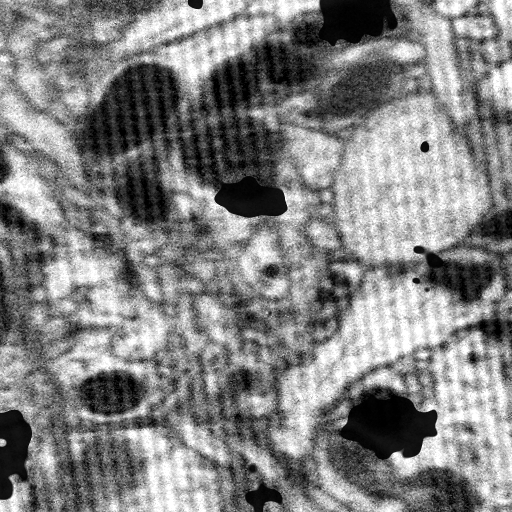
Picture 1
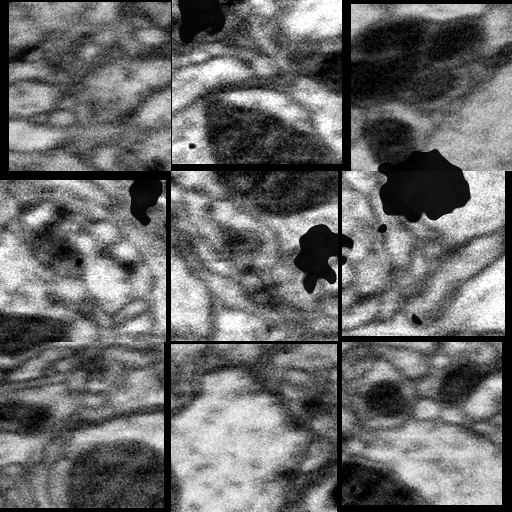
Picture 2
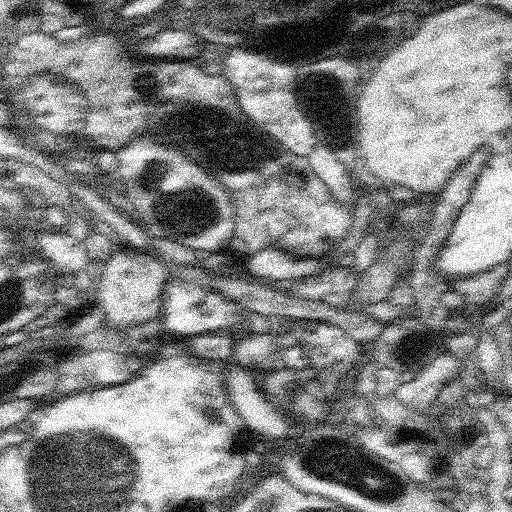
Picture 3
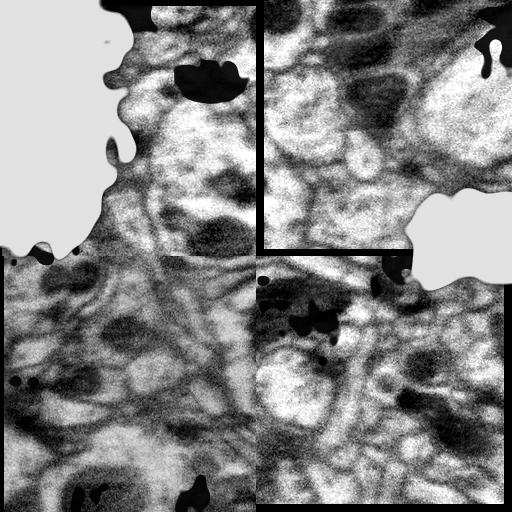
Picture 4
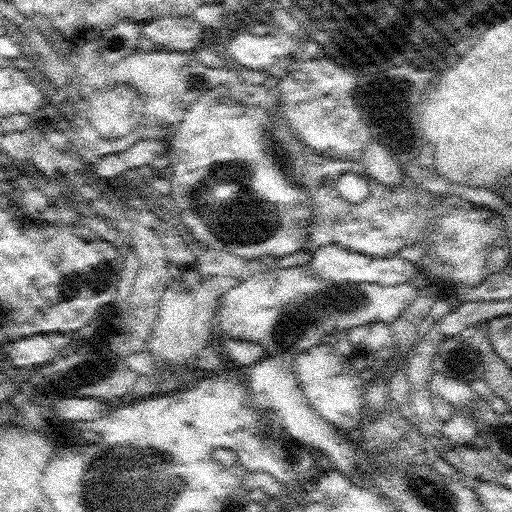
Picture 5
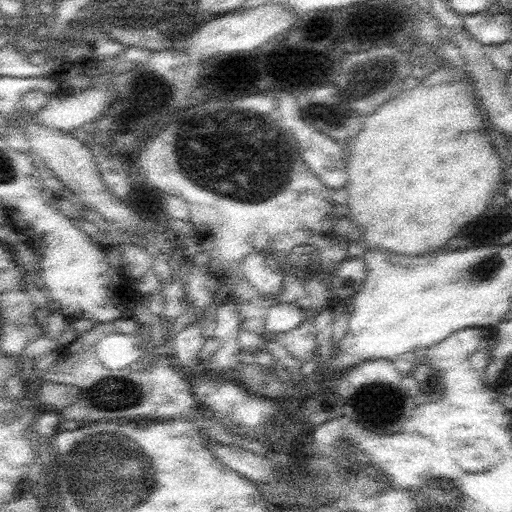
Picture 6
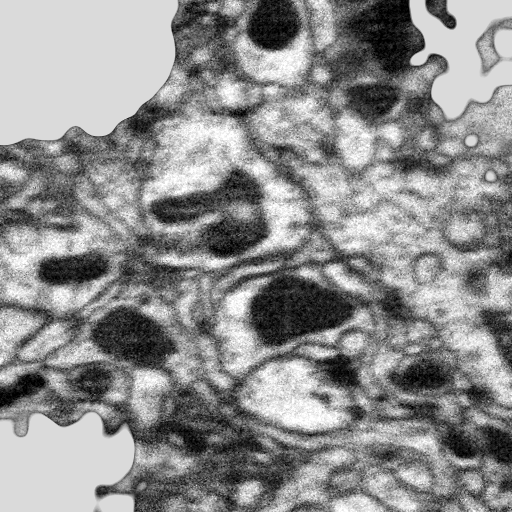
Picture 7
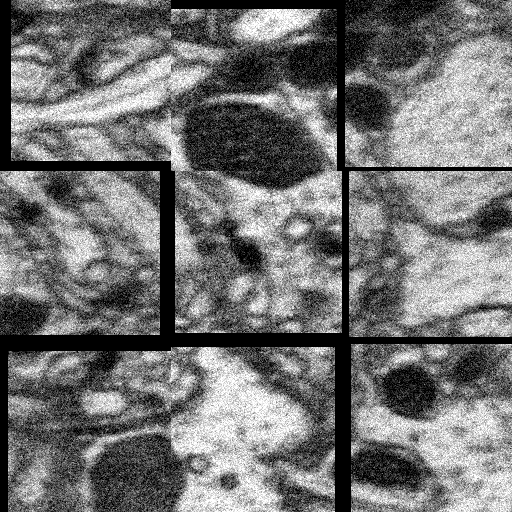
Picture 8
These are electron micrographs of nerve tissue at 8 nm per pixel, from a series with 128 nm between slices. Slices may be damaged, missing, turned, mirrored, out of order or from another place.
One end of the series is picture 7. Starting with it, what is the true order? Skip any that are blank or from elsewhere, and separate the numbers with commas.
7, 4, 5, 3, 2, 8, 6, 1

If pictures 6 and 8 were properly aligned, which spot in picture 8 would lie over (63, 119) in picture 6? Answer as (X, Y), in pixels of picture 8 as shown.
(93, 107)

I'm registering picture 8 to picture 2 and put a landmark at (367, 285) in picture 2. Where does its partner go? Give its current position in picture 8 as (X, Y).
(375, 259)

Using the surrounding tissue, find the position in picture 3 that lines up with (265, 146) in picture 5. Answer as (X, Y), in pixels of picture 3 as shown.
(208, 139)

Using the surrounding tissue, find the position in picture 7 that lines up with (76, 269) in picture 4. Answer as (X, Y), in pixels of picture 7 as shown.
(72, 269)

